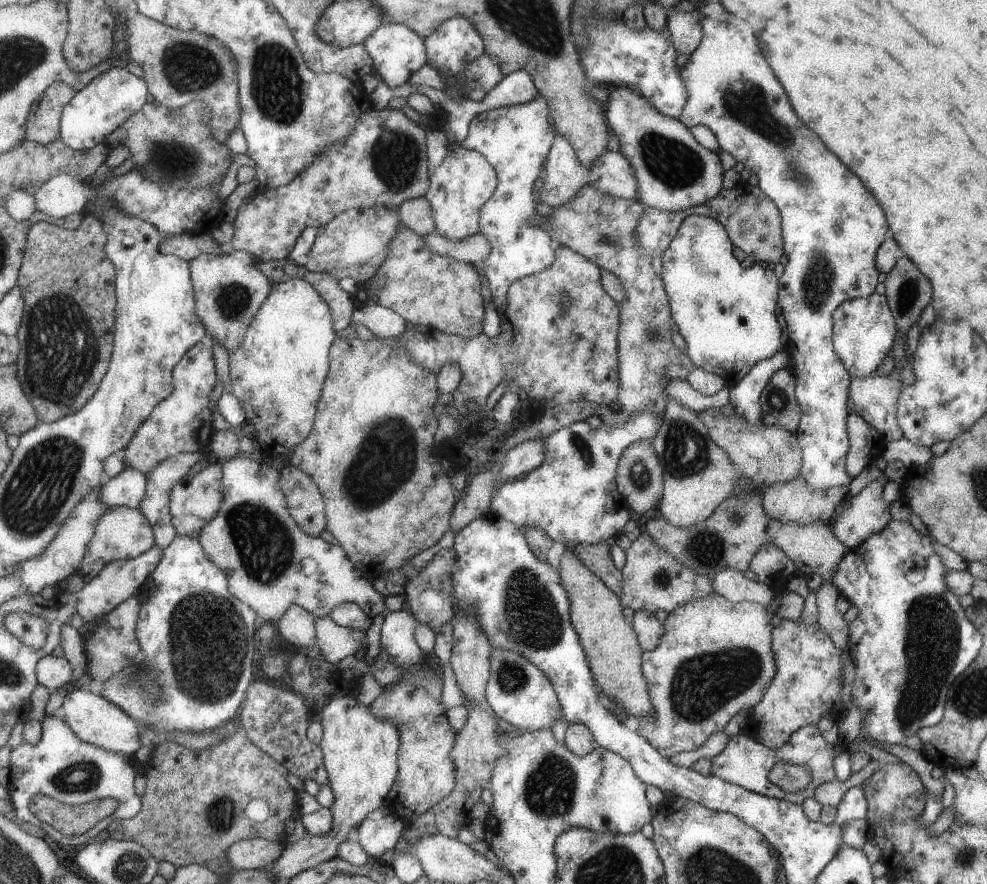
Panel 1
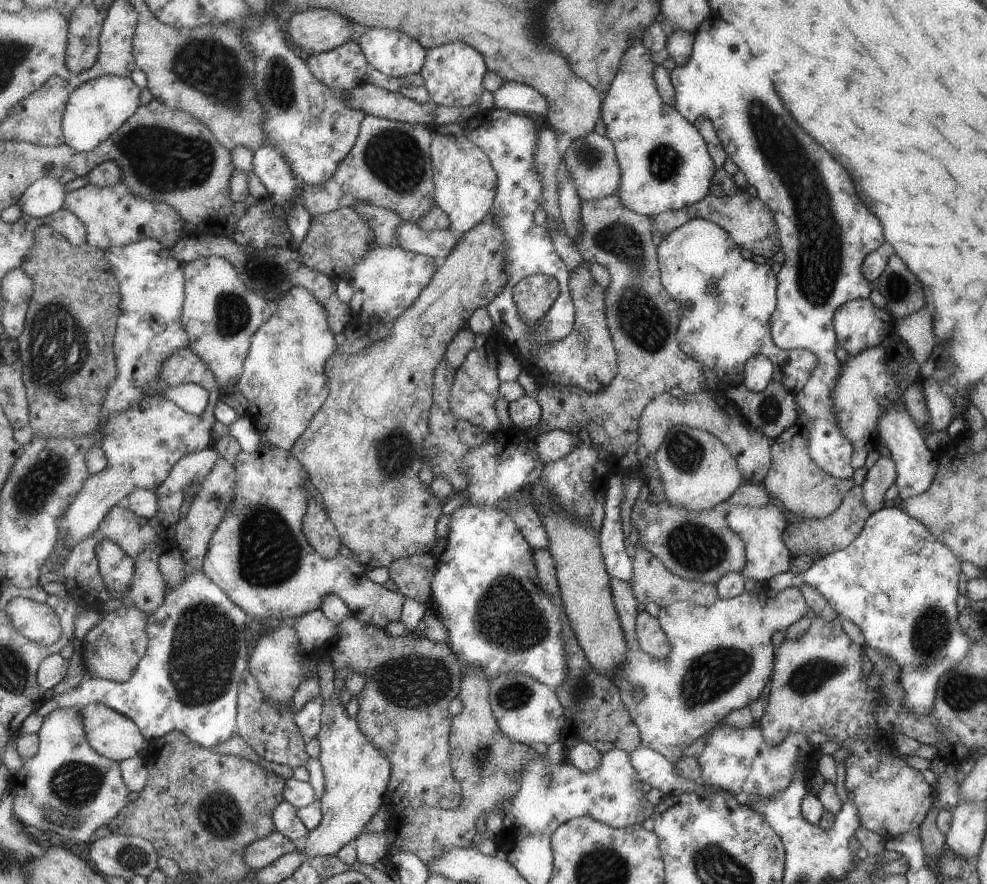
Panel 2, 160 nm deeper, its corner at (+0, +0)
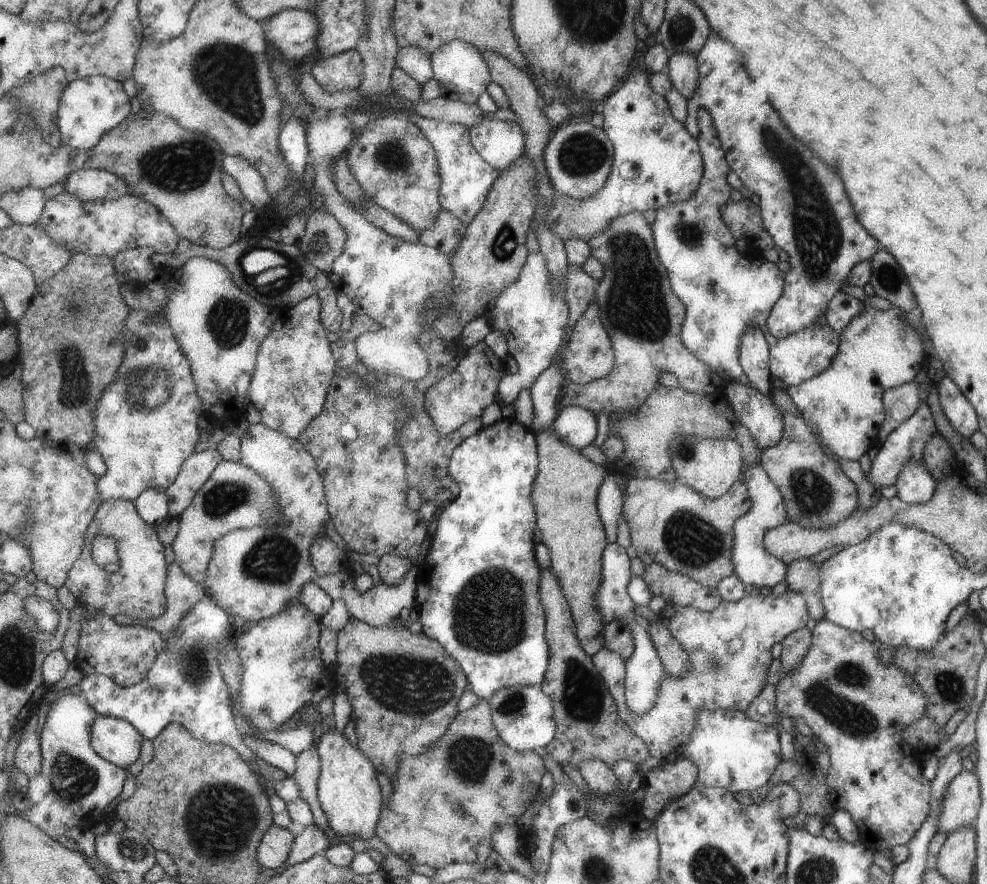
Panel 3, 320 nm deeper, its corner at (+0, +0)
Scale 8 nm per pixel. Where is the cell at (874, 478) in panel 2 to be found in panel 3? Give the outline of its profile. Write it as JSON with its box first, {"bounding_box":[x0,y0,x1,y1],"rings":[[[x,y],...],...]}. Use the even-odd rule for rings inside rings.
{"bounding_box":[869,401,936,488],"rings":[[[920,401],[919,406],[915,412],[902,422],[895,430],[892,430],[885,440],[879,444],[876,457],[873,460],[869,474],[869,480],[874,488],[880,486],[894,485],[897,482],[898,474],[908,461],[922,460],[922,452],[925,450],[926,440],[930,439],[931,435],[936,432],[935,425],[933,424],[933,416],[929,411],[926,401]]]}

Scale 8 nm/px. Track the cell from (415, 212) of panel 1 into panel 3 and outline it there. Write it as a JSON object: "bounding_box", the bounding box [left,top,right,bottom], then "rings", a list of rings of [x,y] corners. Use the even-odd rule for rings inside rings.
{"bounding_box":[418,211,466,257],"rings":[[[441,211],[438,214],[438,218],[435,219],[435,222],[428,229],[418,232],[418,242],[422,245],[437,249],[450,257],[456,250],[460,239],[463,238],[465,229],[466,225],[461,223],[454,214],[451,214],[449,211]]]}

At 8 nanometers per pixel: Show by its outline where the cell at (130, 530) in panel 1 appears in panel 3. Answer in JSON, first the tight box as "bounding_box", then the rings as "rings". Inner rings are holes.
{"bounding_box":[65,499,167,620],"rings":[[[109,499],[94,516],[94,522],[86,534],[86,546],[71,569],[65,585],[83,607],[87,606],[109,616],[126,614],[131,618],[153,620],[163,616],[167,610],[167,579],[165,544],[159,540],[156,526],[141,518],[134,501]],[[101,535],[118,540],[120,569],[117,572],[107,572],[95,562],[92,551],[94,540]]]}

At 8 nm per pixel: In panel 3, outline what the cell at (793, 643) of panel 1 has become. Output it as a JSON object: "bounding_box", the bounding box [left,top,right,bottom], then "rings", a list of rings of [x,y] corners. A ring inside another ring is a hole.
{"bounding_box":[776,619,931,848],"rings":[[[820,619],[810,624],[811,640],[805,656],[799,661],[799,664],[786,675],[782,675],[776,684],[776,710],[784,716],[788,716],[791,720],[801,718],[803,722],[810,728],[812,734],[816,738],[818,745],[828,752],[829,768],[826,770],[825,783],[828,788],[828,799],[831,801],[835,811],[846,812],[859,830],[859,834],[871,842],[879,840],[885,848],[893,848],[896,844],[906,845],[914,838],[915,831],[922,826],[922,822],[926,816],[930,814],[931,804],[931,780],[923,777],[923,762],[919,758],[919,754],[909,749],[908,744],[902,737],[902,730],[911,723],[920,719],[926,710],[927,697],[926,693],[919,690],[919,686],[913,682],[910,676],[905,676],[899,668],[895,668],[893,664],[883,664],[883,656],[879,656],[879,651],[884,647],[879,642],[869,642],[865,640],[860,632],[850,631],[833,624],[831,621]]]}

